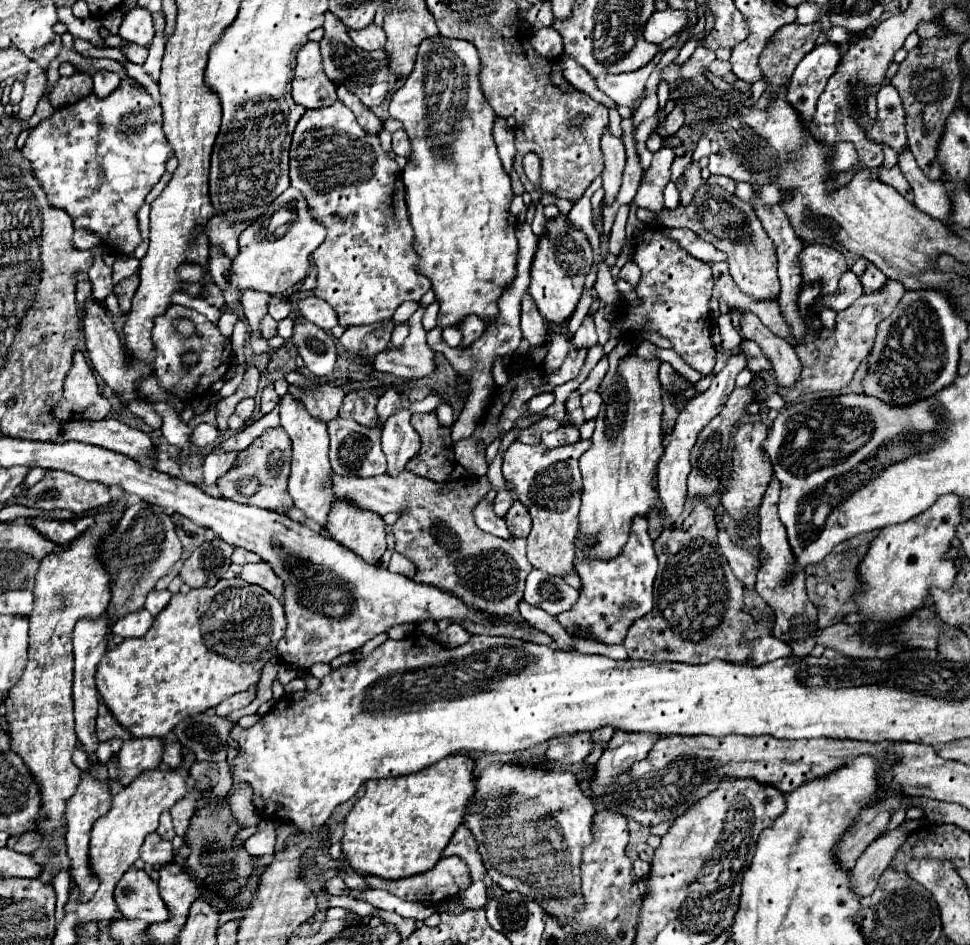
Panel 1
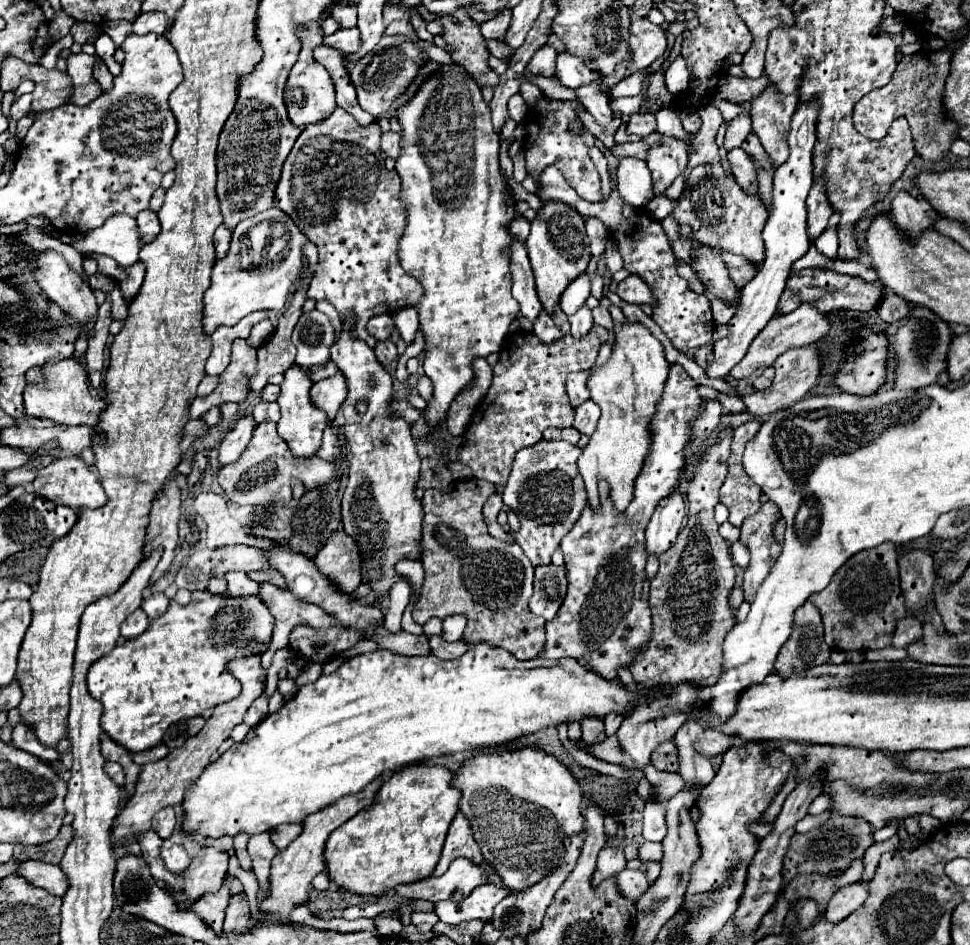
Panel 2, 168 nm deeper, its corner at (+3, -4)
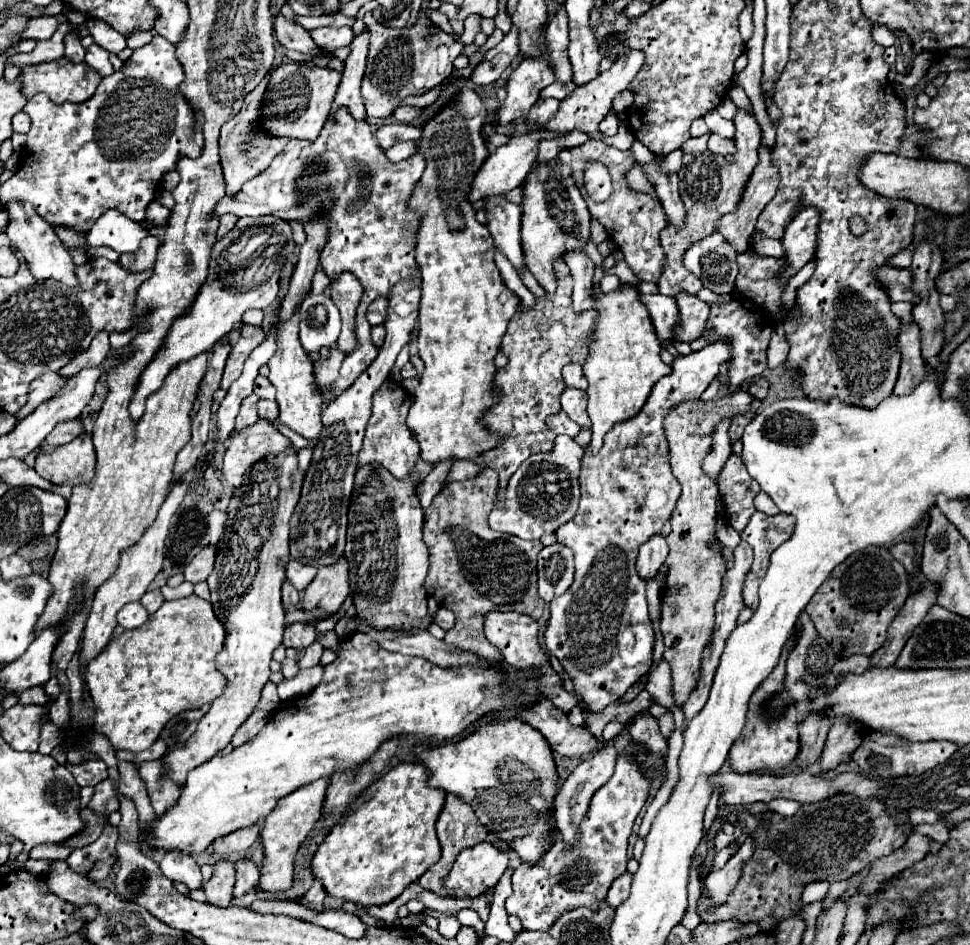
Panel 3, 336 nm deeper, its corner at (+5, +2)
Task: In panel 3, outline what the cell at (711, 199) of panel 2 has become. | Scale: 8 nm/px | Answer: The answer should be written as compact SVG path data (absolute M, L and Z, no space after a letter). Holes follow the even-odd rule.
M737 109L733 123L737 127L733 135L735 155L715 155L715 153L683 155L683 165L679 169L679 191L681 191L681 199L685 203L687 215L685 215L685 225L681 229L665 227L665 231L661 233L661 247L667 259L667 263L663 265L663 279L659 279L661 295L675 297L679 291L687 291L689 295L695 295L703 287L693 273L679 273L679 263L683 263L683 255L687 247L691 247L691 243L701 241L705 233L713 233L713 219L719 219L721 215L737 209L745 183L757 165L761 129L759 129L759 123L755 121L753 111ZM695 161L697 161L697 167L695 167Z

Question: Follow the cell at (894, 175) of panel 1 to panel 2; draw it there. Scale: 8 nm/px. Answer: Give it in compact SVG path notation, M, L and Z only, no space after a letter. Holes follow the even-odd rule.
M899 191L891 199L891 211L895 223L905 229L907 235L919 235L923 229L933 227L937 211L923 197L913 197L907 191Z

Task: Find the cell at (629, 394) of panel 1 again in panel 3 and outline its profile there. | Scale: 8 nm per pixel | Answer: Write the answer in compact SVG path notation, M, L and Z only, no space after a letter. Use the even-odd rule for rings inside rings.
M619 285L619 289L615 289L611 293L595 291L591 295L591 299L595 299L595 307L593 309L599 313L599 317L595 321L595 327L591 329L591 339L595 339L595 341L589 345L589 357L587 357L587 363L583 365L583 371L585 371L585 377L589 381L589 387L587 387L587 395L589 395L587 413L589 413L589 419L593 423L591 425L593 439L589 443L589 449L591 449L591 453L597 453L601 449L601 445L603 445L605 433L617 421L625 421L625 419L635 417L641 411L641 407L645 405L653 385L661 377L669 375L671 367L661 361L661 345L657 341L657 335L655 335L649 311L641 303L639 289L635 285Z

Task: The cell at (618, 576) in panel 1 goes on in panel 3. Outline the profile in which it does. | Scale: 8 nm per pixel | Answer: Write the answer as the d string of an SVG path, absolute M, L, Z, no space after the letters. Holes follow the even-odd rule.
M725 341L707 345L705 349L675 357L673 373L659 379L651 389L647 405L639 415L627 419L627 423L617 423L603 441L603 447L597 455L585 455L581 461L581 503L571 521L559 527L557 541L571 547L575 553L575 581L573 585L555 601L551 601L551 619L545 631L547 651L553 653L563 669L569 673L575 685L575 693L581 697L583 711L603 711L603 707L619 701L627 689L643 675L649 673L653 665L653 641L655 633L647 613L645 601L645 583L635 571L635 561L639 547L651 535L657 535L665 521L671 517L671 511L681 495L679 481L673 477L669 467L669 447L663 433L665 415L683 401L699 399L701 393L719 373L719 367L729 361L731 345Z

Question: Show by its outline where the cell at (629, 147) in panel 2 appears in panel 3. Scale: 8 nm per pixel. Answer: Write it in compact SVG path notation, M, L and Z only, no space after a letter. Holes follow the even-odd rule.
M607 115L607 117L603 119L603 123L599 123L599 131L601 131L605 137L615 135L615 133L617 133L617 127L619 127L619 121L617 121L615 115Z

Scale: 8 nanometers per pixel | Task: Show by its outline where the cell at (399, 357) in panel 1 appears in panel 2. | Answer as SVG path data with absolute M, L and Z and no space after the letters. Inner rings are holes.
M389 341L377 343L377 345L375 345L375 355L377 355L377 361L379 361L383 367L387 367L389 363L393 363L393 361L397 359L397 347L395 347L393 343L389 343Z

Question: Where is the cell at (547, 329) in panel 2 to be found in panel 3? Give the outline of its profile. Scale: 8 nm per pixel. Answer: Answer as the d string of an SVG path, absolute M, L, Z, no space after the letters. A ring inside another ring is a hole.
M527 268L520 270L520 278L523 284L536 296L543 297L545 295L545 290L539 285L537 280L529 272Z

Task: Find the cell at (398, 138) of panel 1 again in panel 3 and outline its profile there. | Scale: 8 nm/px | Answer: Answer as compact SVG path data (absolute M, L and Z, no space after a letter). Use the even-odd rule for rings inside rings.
M387 123L387 125L381 125L375 133L375 139L379 143L379 147L385 151L389 147L393 147L395 143L399 141L417 141L421 135L419 127L415 125L403 125L403 123Z

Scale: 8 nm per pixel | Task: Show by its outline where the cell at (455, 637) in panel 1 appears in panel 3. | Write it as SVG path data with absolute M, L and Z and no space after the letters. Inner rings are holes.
M439 607L437 613L435 613L435 623L437 623L441 629L449 631L449 629L455 625L455 615L453 615L453 611L447 609L447 607Z

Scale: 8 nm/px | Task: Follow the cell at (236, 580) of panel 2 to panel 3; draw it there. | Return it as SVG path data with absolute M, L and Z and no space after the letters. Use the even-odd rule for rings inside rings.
M289 447L285 453L279 455L267 455L267 459L259 459L251 471L247 471L241 487L233 491L231 503L227 507L227 525L225 531L217 543L217 557L215 557L215 569L207 577L209 589L211 589L211 605L219 621L225 623L225 643L223 649L215 657L215 667L225 675L227 685L221 697L217 697L211 703L211 709L207 715L199 721L197 731L187 739L183 747L175 747L171 753L163 757L163 763L167 765L167 777L177 781L179 785L185 783L187 773L195 765L203 765L211 757L215 757L221 749L225 749L231 743L231 737L235 731L243 725L243 721L253 713L263 685L269 681L269 663L273 659L273 651L283 641L283 625L285 625L285 609L281 605L281 585L285 581L285 565L289 561L289 519L295 511L295 505L301 495L305 473L297 469L297 449Z

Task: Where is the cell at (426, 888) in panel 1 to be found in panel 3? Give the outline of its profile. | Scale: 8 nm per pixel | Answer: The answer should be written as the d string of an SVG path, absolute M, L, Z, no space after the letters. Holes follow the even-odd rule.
M483 841L459 853L451 873L445 879L445 889L453 897L479 897L483 891L497 885L509 865L509 855L493 843Z

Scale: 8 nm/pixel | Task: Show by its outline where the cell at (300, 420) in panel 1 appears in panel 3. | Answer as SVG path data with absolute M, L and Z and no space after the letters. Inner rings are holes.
M299 307L287 323L281 323L279 327L279 349L269 359L269 381L277 385L277 403L279 403L279 419L303 435L305 439L317 439L321 433L321 391L319 385L313 379L313 361L309 359L309 353L303 351L303 345L299 343Z

